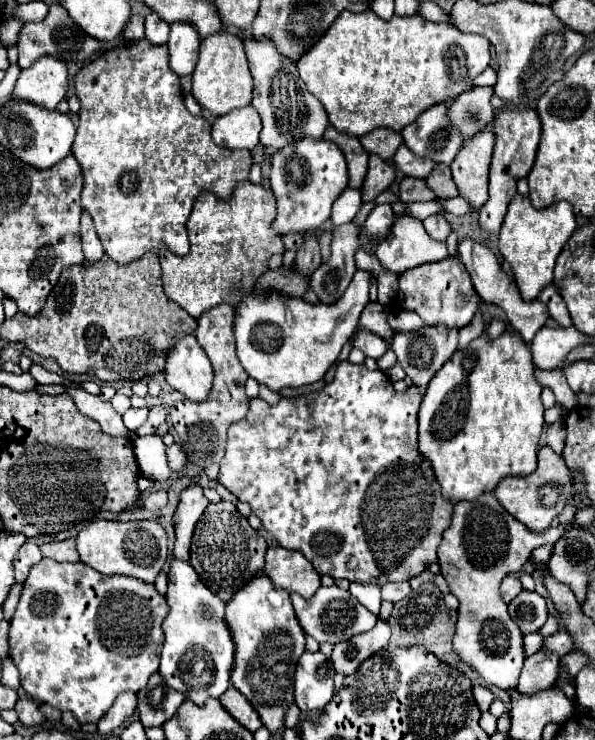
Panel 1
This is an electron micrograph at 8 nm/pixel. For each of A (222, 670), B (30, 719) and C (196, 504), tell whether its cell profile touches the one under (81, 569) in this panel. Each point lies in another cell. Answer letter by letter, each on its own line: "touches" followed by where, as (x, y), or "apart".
A: touches (162, 631)
B: touches (32, 699)
C: apart

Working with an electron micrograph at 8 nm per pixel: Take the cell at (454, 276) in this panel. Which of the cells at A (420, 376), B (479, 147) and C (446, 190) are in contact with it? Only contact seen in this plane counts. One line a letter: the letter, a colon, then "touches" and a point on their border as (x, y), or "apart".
A: touches (441, 323)
B: apart
C: apart

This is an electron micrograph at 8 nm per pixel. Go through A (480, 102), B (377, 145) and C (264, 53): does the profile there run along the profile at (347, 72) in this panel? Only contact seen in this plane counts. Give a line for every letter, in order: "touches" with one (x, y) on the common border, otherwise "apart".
A: touches (457, 95)
B: touches (381, 127)
C: touches (312, 94)

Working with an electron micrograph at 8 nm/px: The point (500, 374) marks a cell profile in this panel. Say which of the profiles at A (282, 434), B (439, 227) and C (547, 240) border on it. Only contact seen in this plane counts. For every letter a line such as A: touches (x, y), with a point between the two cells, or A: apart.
A: touches (425, 458)
B: apart
C: apart

